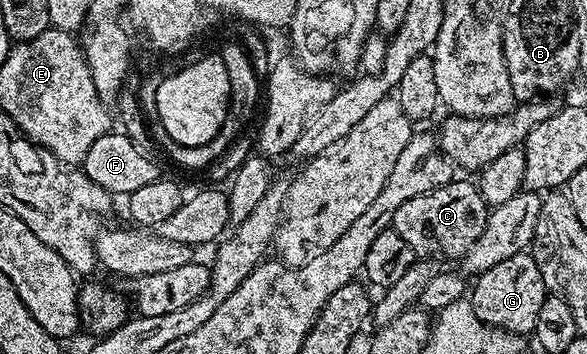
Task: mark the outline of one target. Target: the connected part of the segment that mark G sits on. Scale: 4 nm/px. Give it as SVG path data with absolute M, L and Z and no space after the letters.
M523 252L516 256L508 256L508 260L500 260L500 264L492 264L483 274L473 279L474 287L469 287L468 301L472 312L476 312L478 319L486 326L495 326L498 330L507 330L510 334L523 336L533 335L536 328L536 319L544 300L548 296L544 276L540 276L540 268L536 268L536 260L533 253Z

